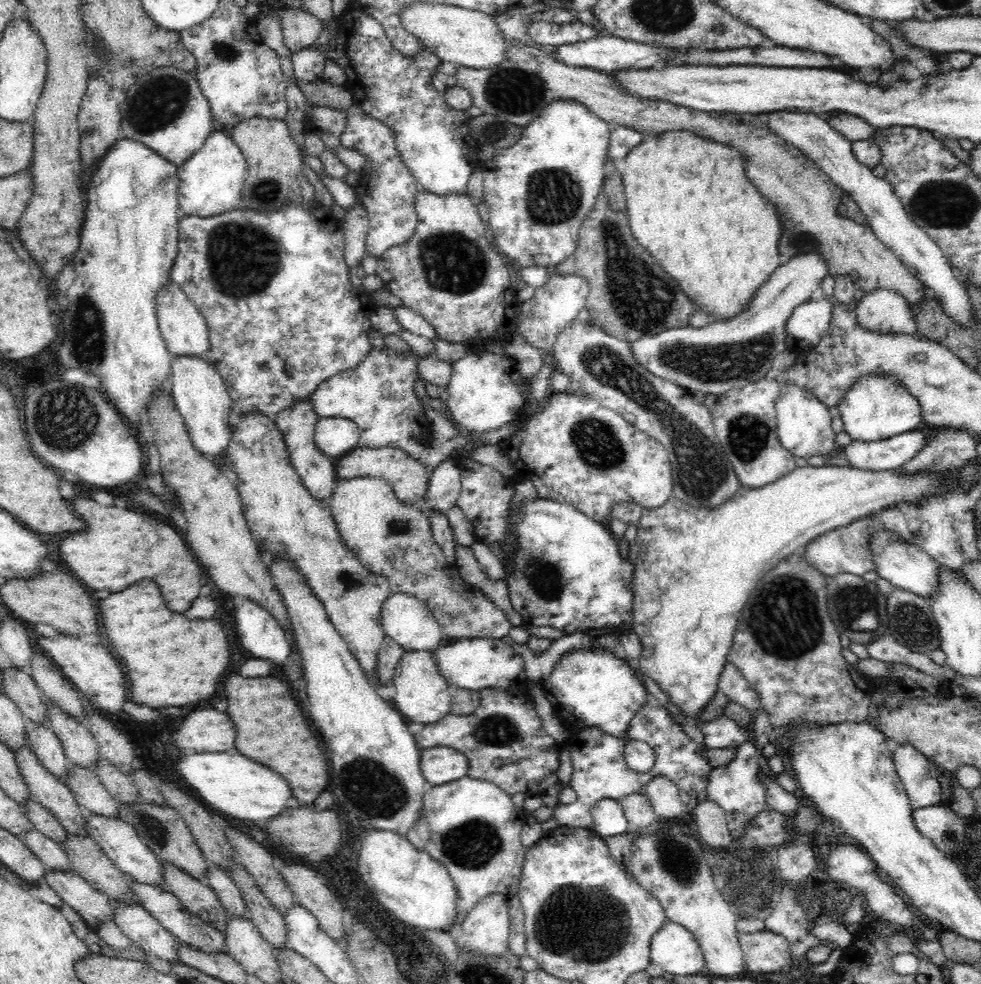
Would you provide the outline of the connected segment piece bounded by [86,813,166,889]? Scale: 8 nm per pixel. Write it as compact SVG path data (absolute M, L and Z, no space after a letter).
M87 814L87 830L92 837L108 855L108 858L128 877L151 884L158 888L166 889L164 881L164 867L162 861L150 850L140 838L136 830L130 824L116 818L106 818L97 814Z

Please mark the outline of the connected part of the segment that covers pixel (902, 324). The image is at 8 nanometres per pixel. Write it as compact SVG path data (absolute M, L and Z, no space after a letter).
M874 289L857 302L855 307L858 325L871 332L917 335L914 306L902 294L890 289Z

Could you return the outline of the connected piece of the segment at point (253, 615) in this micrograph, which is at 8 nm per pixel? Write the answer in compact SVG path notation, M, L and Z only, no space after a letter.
M249 598L238 601L240 606L236 610L236 636L238 636L238 642L242 644L244 650L252 652L254 658L262 658L272 664L282 665L283 662L290 656L291 650L286 633L283 628L280 628L280 623L272 618L272 615L264 610L263 606L256 604Z

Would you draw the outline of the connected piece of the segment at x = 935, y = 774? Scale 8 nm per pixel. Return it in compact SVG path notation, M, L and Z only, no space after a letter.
M912 745L898 746L893 756L896 772L912 808L949 804L954 785L947 777L947 771L924 757Z

